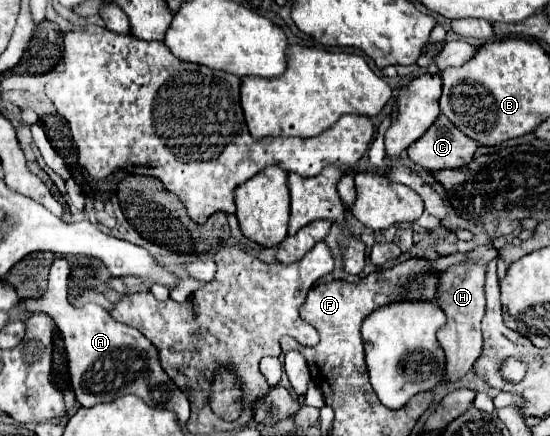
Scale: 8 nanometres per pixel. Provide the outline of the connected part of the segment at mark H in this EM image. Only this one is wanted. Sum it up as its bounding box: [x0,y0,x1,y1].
[438,263,486,379]

